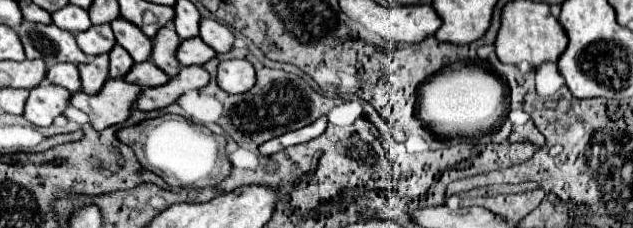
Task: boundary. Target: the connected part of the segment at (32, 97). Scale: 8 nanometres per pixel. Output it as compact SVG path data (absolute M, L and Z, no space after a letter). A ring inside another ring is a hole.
M46 80L34 86L28 94L24 106L24 118L34 126L50 126L54 116L62 114L68 104L70 92L56 84L46 84Z

